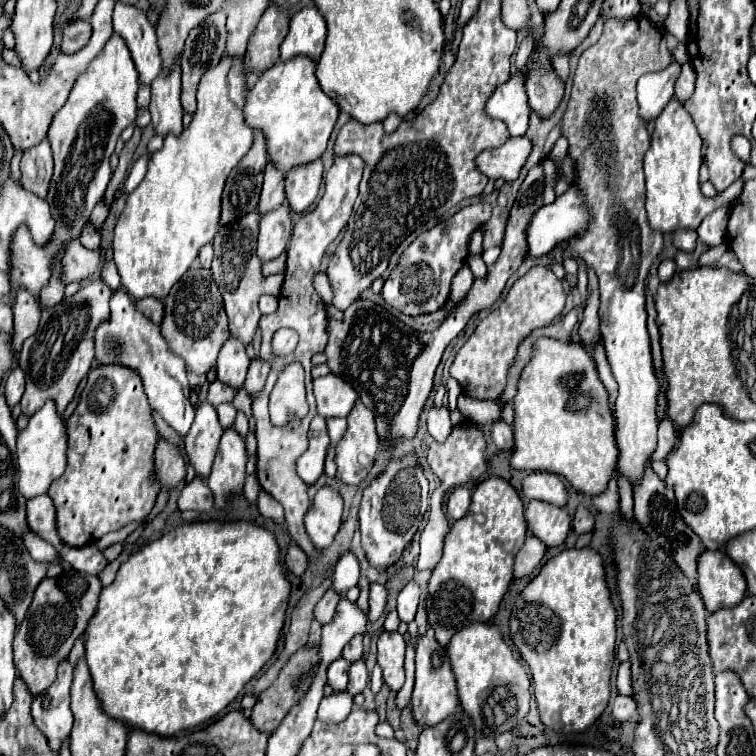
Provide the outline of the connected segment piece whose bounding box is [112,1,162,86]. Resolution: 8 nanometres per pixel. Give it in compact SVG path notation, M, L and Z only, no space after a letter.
M117 1L113 10L112 25L114 32L120 34L132 54L138 68L140 84L150 86L152 80L162 70L160 52L156 46L154 26L148 22L146 14L133 5Z

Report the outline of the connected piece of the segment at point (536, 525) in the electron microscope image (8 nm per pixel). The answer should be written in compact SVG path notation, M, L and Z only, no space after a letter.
M530 500L524 518L530 534L542 540L548 548L560 546L566 540L572 524L572 518L566 508L558 508L542 500Z

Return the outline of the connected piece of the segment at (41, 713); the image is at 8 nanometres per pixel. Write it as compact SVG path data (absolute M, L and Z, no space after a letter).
M62 662L58 668L56 682L44 690L32 702L32 718L42 734L48 738L50 748L60 754L64 740L72 730L72 712L70 712L70 684L74 668L70 662Z

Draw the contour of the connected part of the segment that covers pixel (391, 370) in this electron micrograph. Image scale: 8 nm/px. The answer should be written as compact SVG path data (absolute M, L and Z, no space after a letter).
M550 158L542 160L528 172L518 190L518 198L510 210L500 258L488 268L484 278L474 276L474 284L464 296L464 300L446 316L446 320L434 332L416 332L402 324L386 308L370 300L356 300L354 304L350 304L350 308L344 312L342 322L330 320L330 340L326 346L328 366L334 374L350 382L358 392L362 404L374 412L380 440L394 442L396 438L416 436L420 412L430 396L434 372L440 364L446 346L464 330L466 322L474 314L484 308L490 308L500 298L506 280L518 270L518 266L526 258L526 226L532 214L540 206L552 204L556 200L554 180L556 166Z

